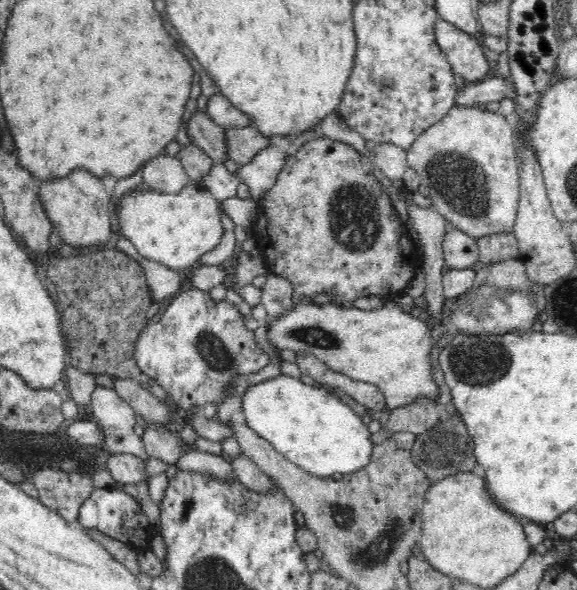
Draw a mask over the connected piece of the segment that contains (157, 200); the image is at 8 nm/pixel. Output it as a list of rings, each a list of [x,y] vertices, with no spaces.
[[[201,184],[185,186],[177,194],[135,190],[119,202],[119,234],[131,240],[143,257],[185,273],[199,264],[202,254],[219,244],[224,231],[219,213],[218,200]]]

